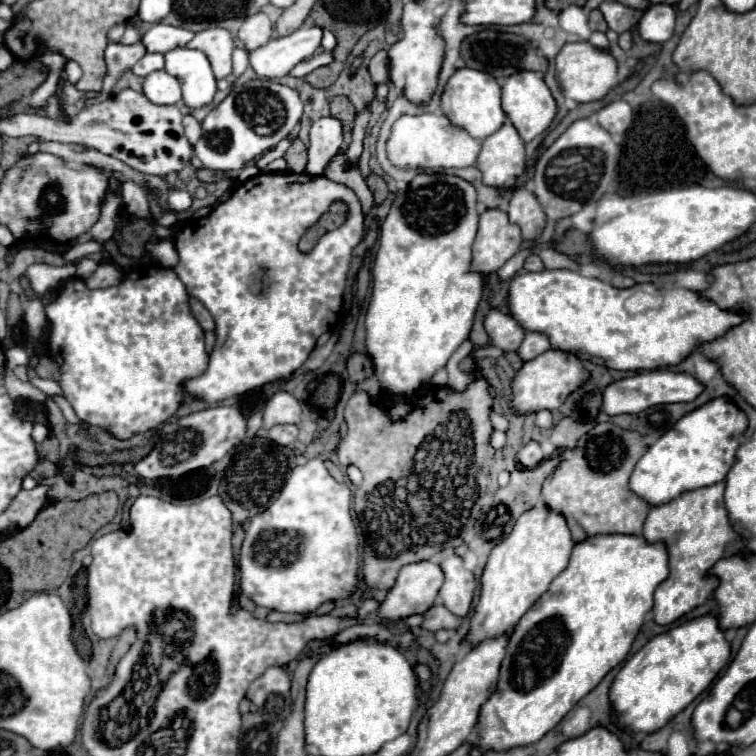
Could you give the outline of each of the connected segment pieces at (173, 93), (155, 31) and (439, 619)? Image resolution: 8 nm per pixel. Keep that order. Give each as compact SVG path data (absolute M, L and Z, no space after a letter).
M164 70L152 72L144 78L144 96L154 104L180 104L180 82Z
M154 24L142 36L142 44L146 46L146 52L164 54L164 52L174 50L178 46L186 46L192 38L194 38L194 32L190 32L190 30L168 26L168 24Z
M432 606L426 612L422 628L432 632L432 634L438 632L438 630L458 630L460 628L460 620L454 614L450 614L444 606Z

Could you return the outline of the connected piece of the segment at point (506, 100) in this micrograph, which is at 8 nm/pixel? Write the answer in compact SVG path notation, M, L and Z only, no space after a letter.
M522 70L518 74L512 74L506 84L502 86L502 110L510 118L510 122L516 126L520 136L530 142L538 134L542 134L558 114L558 104L550 92L550 88L544 82L544 76L540 72Z

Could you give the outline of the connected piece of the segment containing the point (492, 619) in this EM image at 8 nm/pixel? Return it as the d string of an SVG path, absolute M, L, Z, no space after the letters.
M546 504L526 510L514 524L514 530L494 546L488 564L480 578L482 592L480 604L472 616L470 644L478 644L484 638L498 636L502 632L512 632L516 622L526 614L526 610L548 590L550 582L568 566L574 538L566 526L562 514L554 514Z

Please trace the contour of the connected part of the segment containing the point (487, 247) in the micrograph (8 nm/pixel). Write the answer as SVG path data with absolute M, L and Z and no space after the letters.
M490 208L480 216L478 236L472 246L472 270L490 274L500 270L522 246L522 232L508 220L508 214Z

